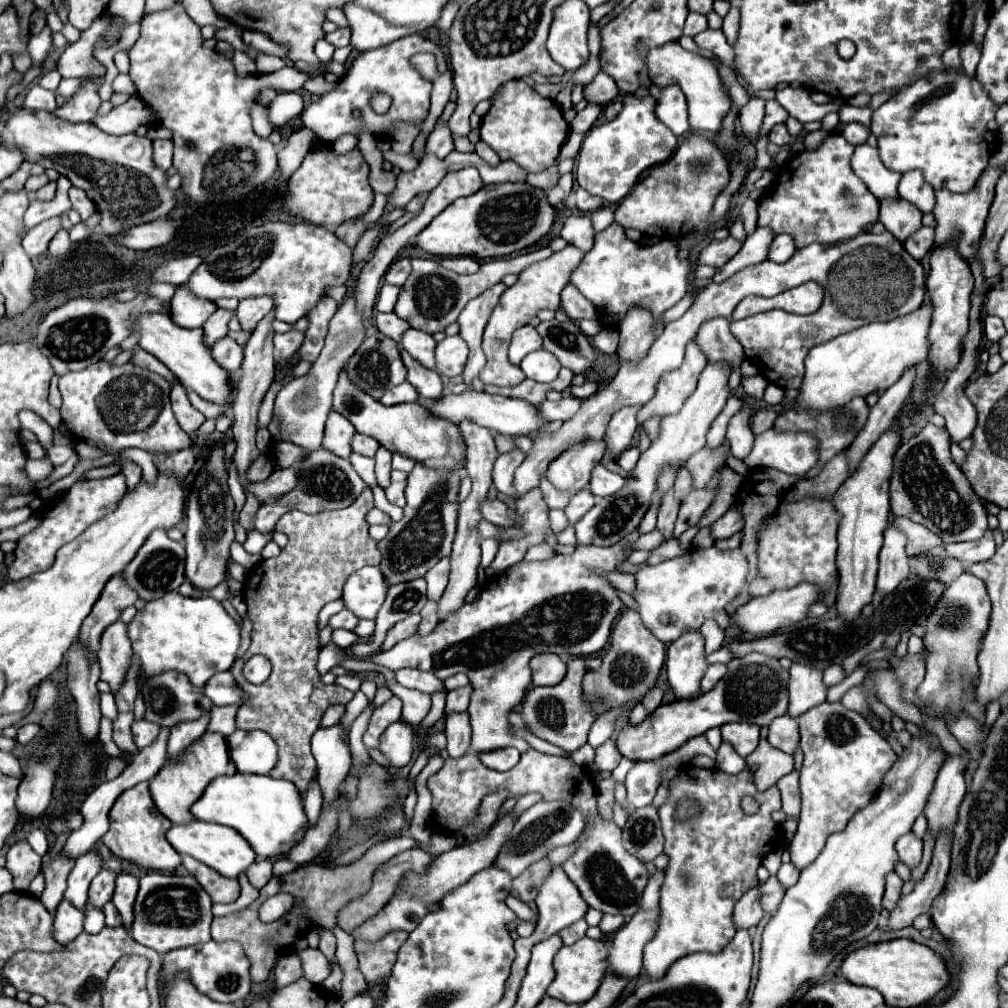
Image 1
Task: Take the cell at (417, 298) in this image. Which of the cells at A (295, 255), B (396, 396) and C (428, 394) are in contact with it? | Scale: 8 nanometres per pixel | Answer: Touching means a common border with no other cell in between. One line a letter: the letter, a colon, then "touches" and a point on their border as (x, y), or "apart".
A: apart
B: apart
C: apart

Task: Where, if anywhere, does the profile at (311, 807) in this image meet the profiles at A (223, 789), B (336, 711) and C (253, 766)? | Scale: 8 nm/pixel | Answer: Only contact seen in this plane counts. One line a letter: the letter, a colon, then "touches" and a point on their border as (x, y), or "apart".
A: touches (305, 813)
B: apart
C: apart

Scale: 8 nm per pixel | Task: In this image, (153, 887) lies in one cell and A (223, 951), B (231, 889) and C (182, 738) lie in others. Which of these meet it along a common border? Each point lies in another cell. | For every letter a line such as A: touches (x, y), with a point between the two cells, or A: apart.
A: touches (187, 946)
B: touches (202, 886)
C: apart

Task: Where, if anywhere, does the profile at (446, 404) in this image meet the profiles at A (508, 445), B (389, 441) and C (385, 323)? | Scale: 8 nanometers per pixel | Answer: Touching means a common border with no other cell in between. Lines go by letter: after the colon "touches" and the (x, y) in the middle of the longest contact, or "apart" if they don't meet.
A: touches (504, 433)
B: touches (438, 417)
C: apart

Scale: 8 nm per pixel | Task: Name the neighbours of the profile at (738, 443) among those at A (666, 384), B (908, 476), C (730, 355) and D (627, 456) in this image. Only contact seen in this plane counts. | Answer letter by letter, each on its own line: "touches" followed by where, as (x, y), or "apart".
A: apart
B: apart
C: apart
D: apart

